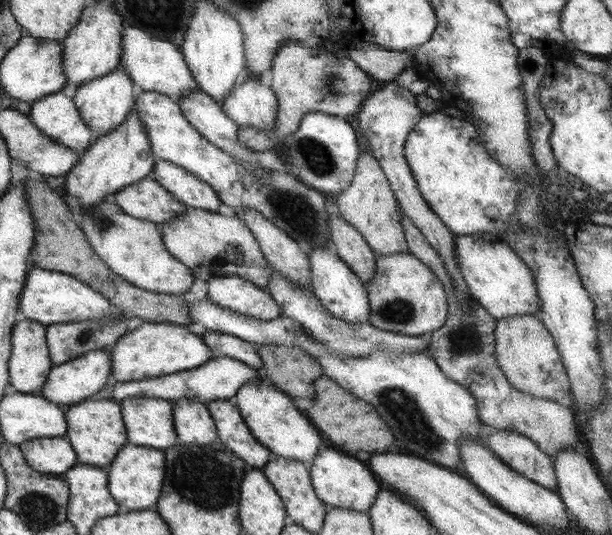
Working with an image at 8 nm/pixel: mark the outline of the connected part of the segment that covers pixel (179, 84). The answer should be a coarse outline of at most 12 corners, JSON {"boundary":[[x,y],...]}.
{"boundary":[[123,29],[121,66],[137,91],[201,91],[182,49]]}

